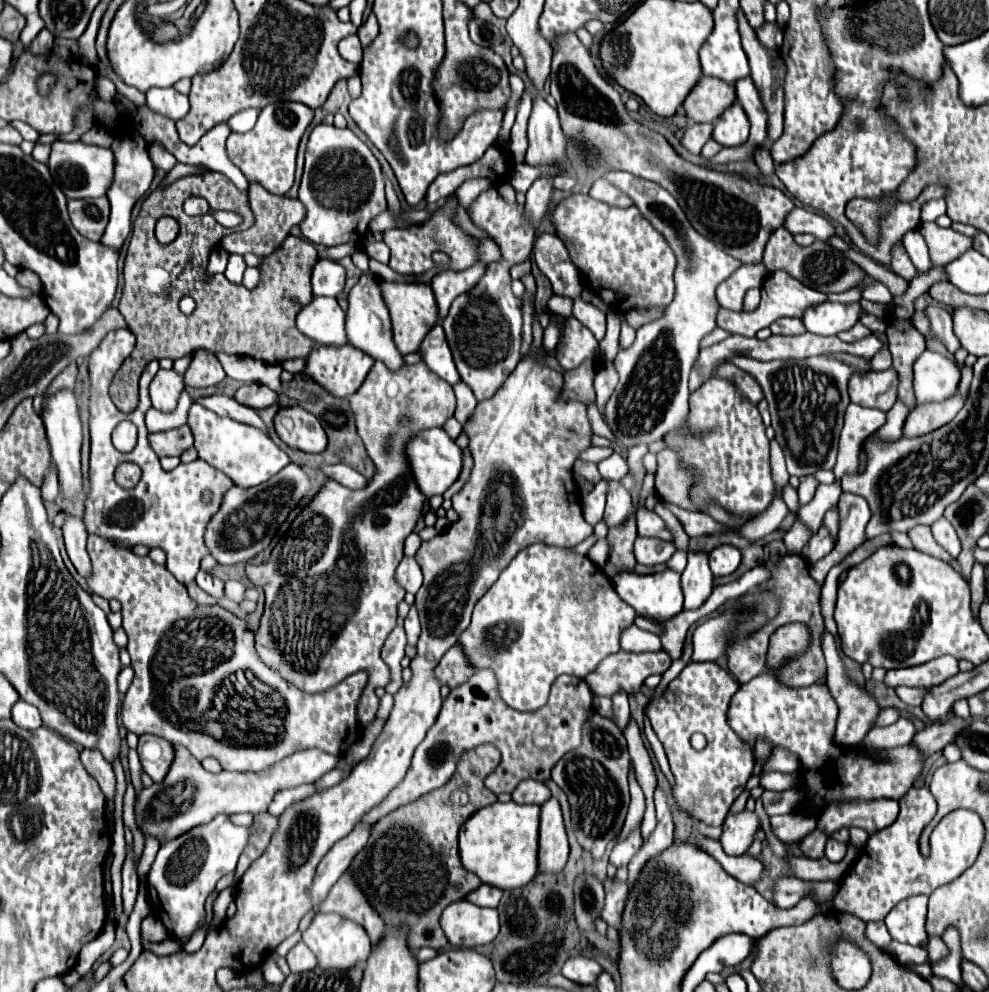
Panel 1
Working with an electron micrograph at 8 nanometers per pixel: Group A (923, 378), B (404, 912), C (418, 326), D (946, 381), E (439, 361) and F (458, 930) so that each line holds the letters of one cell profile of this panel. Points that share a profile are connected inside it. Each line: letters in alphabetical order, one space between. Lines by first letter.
A D
B
C
E
F

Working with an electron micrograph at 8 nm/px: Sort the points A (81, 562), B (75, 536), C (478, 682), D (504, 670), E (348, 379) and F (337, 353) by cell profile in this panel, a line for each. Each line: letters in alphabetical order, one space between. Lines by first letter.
A B
C
D
E F

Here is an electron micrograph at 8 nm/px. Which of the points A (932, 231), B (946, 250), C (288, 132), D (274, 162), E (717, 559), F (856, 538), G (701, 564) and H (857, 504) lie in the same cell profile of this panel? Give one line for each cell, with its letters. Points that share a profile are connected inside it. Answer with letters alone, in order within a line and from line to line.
A B
C D
E
F H
G

